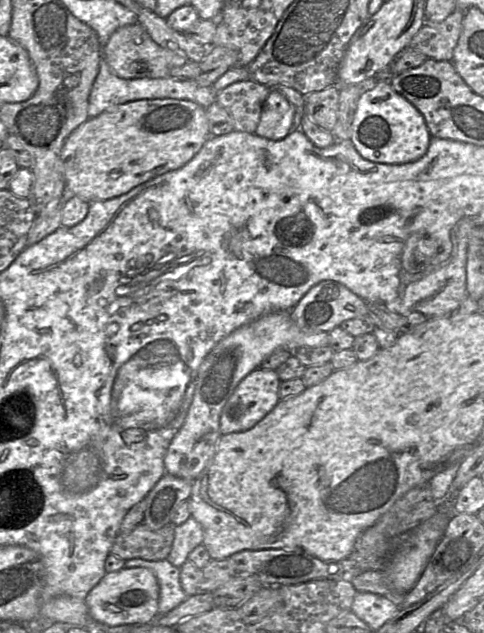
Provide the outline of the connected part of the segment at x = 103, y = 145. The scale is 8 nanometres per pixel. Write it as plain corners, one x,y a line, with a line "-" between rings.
139,99
111,107
87,119
64,142
61,160
68,195
78,196
87,202
123,195
157,176
185,165
201,150
209,137
206,109
190,100

